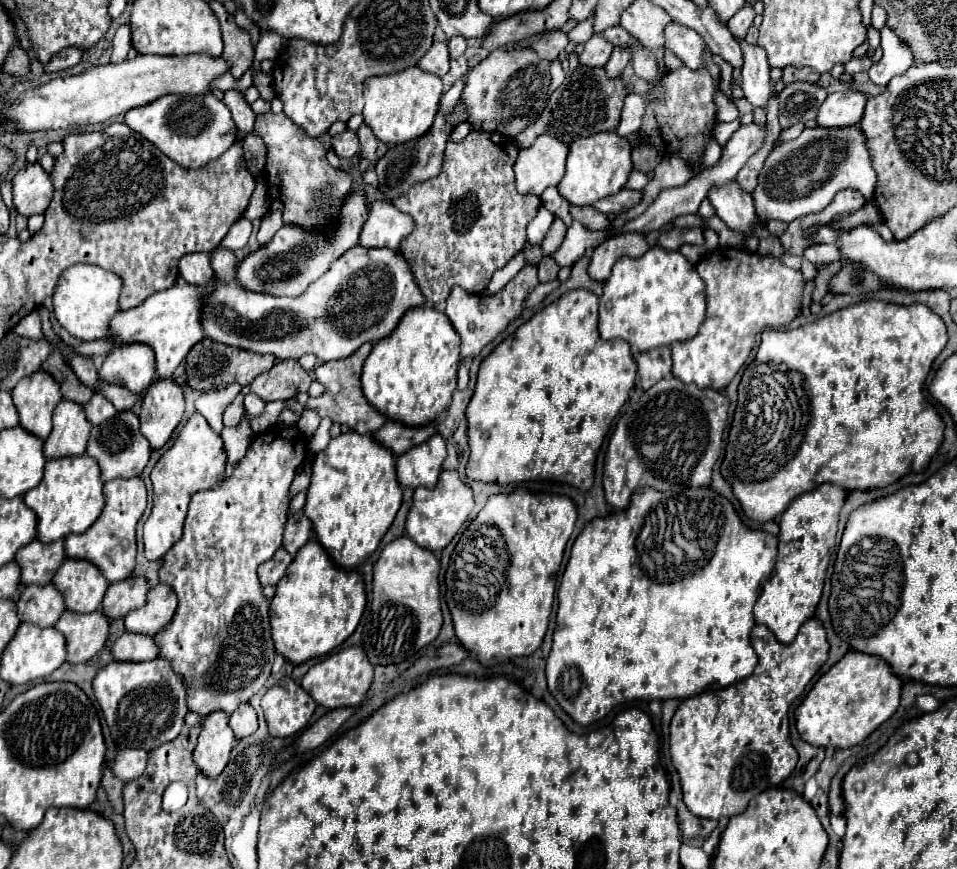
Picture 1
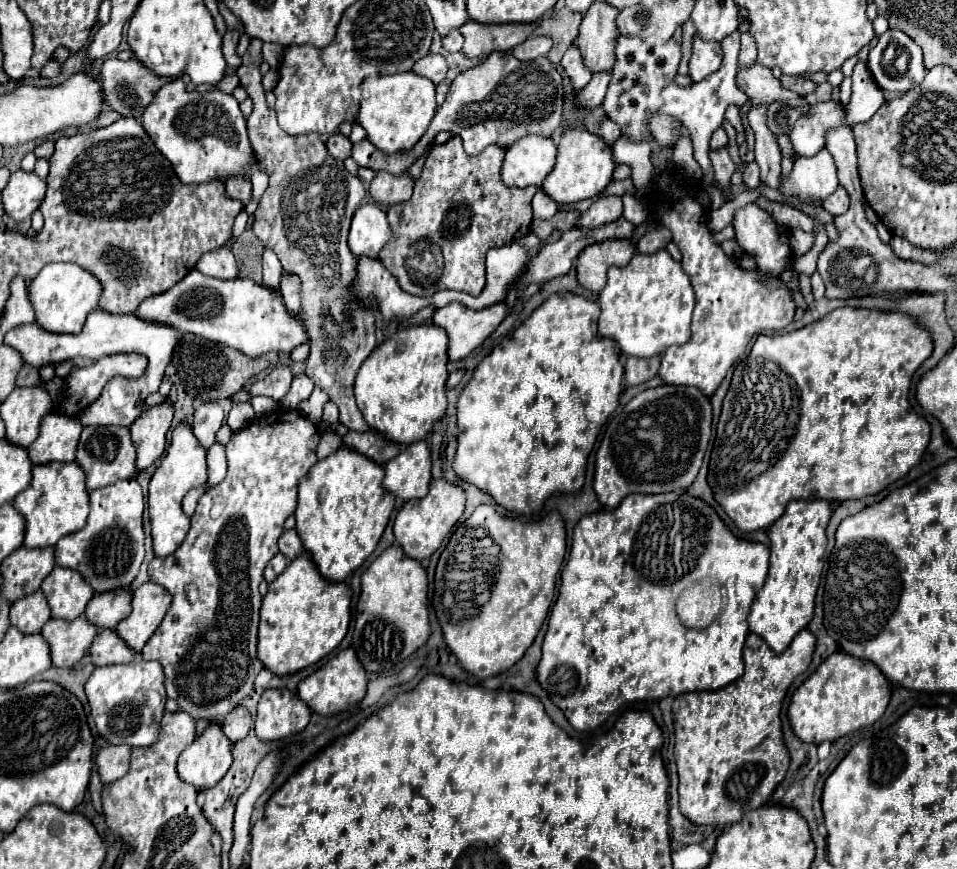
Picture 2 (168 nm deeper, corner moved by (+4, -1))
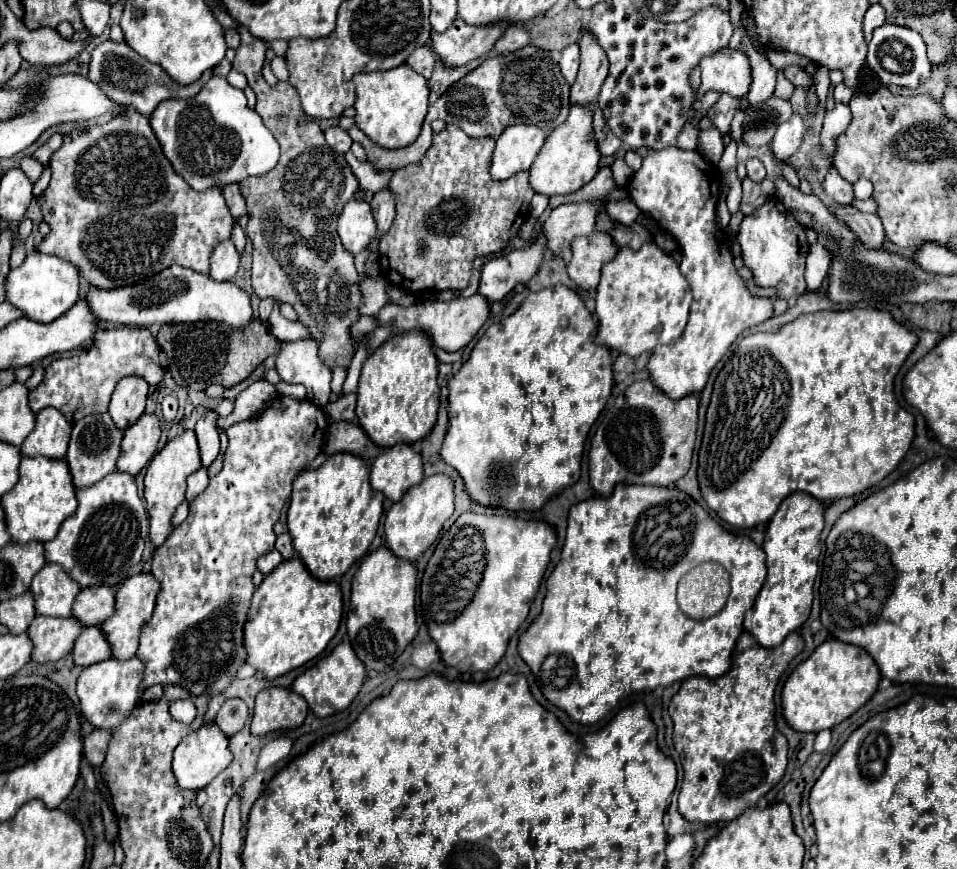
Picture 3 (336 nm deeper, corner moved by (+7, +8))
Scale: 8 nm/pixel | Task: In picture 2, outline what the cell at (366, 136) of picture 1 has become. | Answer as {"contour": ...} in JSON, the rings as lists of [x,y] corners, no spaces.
{"contour":[[[495,51],[483,63],[455,77],[445,103],[437,109],[427,133],[413,149],[387,155],[375,149],[371,141],[363,139],[353,145],[353,159],[359,167],[401,173],[425,151],[425,147],[439,131],[459,135],[465,141],[465,151],[469,155],[479,155],[487,145],[499,145],[507,149],[525,135],[551,137],[553,131],[561,125],[563,93],[563,79],[547,57],[537,57],[533,61],[517,61],[511,53]]]}

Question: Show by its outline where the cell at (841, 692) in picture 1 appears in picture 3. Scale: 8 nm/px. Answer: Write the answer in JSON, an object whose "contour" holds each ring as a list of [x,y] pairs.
{"contour":[[[828,638],[788,676],[782,688],[782,714],[798,732],[820,732],[840,724],[864,706],[876,692],[878,682],[880,672],[868,652],[860,646]]]}

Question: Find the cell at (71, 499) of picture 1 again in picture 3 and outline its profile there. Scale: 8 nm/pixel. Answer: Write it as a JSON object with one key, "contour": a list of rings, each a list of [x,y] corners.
{"contour":[[[22,458],[20,462],[18,484],[2,496],[6,530],[12,542],[48,542],[56,536],[60,524],[76,512],[76,488],[64,460],[50,458]]]}

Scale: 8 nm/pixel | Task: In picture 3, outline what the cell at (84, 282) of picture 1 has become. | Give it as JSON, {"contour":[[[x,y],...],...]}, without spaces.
{"contour":[[[36,250],[28,254],[26,260],[18,268],[12,268],[6,276],[6,302],[10,302],[18,310],[22,310],[26,318],[36,322],[50,322],[66,314],[68,308],[76,304],[78,290],[80,284],[76,266],[68,264],[66,260],[60,260],[58,256],[42,254]]]}

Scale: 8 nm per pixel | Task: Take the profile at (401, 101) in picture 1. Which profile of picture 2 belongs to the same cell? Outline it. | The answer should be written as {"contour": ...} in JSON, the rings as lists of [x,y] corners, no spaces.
{"contour":[[[413,71],[389,77],[367,77],[361,83],[361,109],[357,123],[367,131],[367,139],[377,149],[391,155],[395,151],[411,149],[423,137],[435,109],[435,83]]]}

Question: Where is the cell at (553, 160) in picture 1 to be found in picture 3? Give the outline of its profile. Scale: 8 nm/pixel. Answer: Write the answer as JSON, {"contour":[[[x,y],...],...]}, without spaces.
{"contour":[[[514,124],[508,126],[496,140],[492,152],[490,176],[494,180],[508,180],[520,170],[528,170],[534,162],[538,150],[542,148],[546,134],[536,126]]]}

